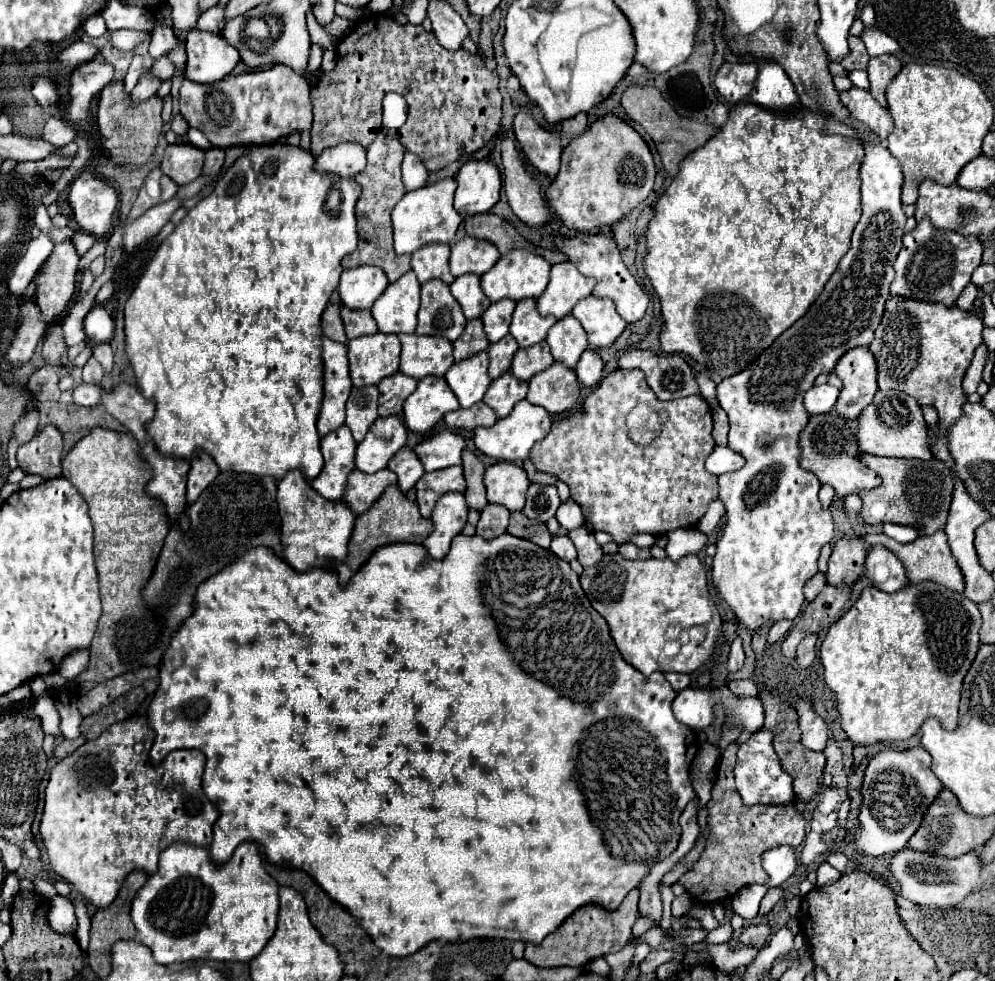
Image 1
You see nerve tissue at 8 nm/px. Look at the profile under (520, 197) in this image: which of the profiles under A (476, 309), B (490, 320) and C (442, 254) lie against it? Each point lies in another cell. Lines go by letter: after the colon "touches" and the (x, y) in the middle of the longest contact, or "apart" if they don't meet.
A: apart
B: apart
C: apart

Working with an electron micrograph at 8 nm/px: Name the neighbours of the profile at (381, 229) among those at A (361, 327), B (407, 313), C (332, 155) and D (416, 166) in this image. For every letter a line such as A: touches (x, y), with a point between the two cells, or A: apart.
A: apart
B: touches (399, 277)
C: touches (365, 164)
D: touches (400, 172)

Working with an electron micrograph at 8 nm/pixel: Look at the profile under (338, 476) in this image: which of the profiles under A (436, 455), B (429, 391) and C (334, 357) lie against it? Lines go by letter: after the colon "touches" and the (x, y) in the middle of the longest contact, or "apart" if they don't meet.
A: apart
B: apart
C: touches (333, 430)

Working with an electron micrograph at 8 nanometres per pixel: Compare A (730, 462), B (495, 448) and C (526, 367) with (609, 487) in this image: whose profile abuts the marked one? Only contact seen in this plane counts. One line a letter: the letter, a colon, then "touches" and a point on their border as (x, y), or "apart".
A: touches (705, 466)
B: touches (539, 440)
C: apart

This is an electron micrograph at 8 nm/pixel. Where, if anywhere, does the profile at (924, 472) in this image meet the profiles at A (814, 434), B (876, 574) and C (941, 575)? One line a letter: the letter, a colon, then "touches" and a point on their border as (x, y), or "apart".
A: touches (869, 469)
B: apart
C: touches (932, 533)

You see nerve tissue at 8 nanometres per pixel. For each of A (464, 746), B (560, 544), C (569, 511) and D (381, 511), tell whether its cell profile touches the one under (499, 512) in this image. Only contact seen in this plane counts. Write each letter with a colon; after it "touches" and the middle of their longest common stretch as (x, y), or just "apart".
A: touches (490, 538)
B: apart
C: apart
D: apart

